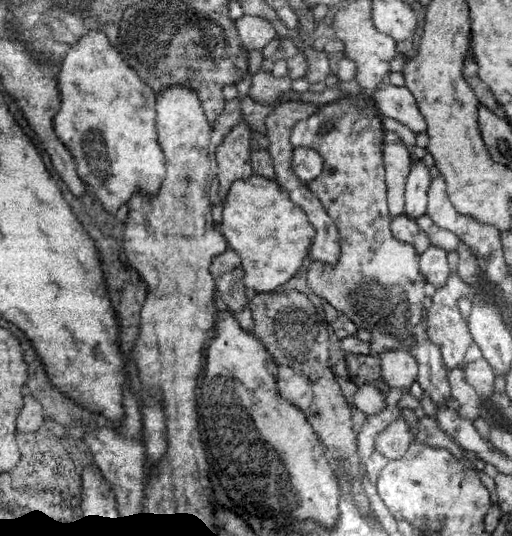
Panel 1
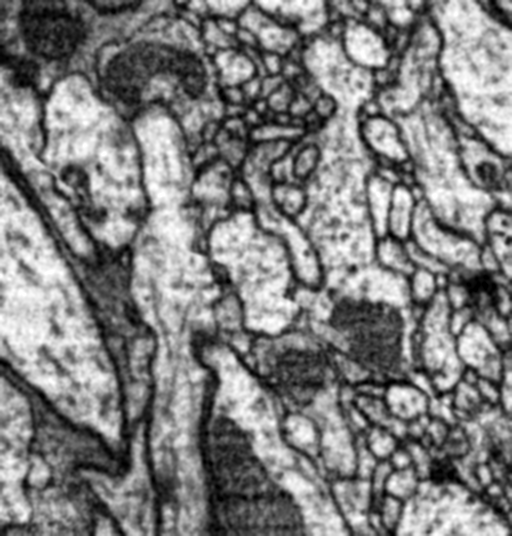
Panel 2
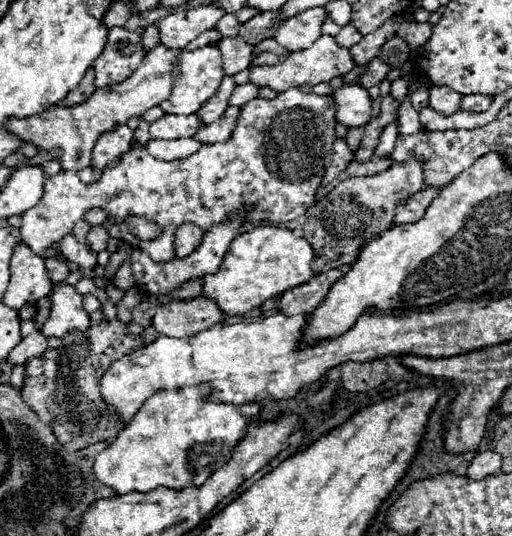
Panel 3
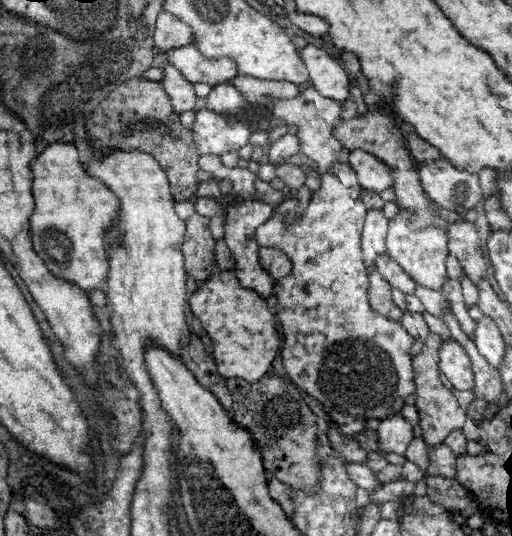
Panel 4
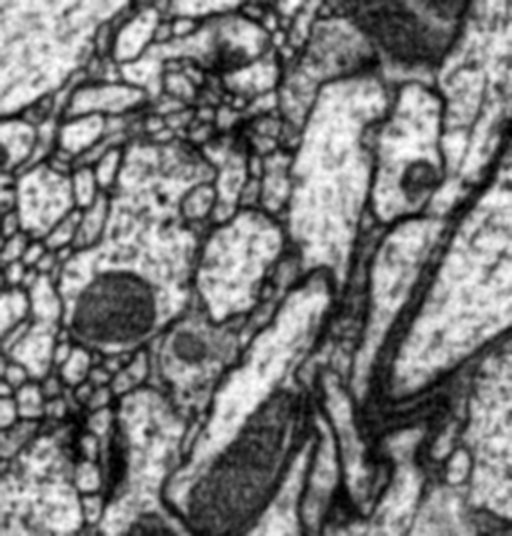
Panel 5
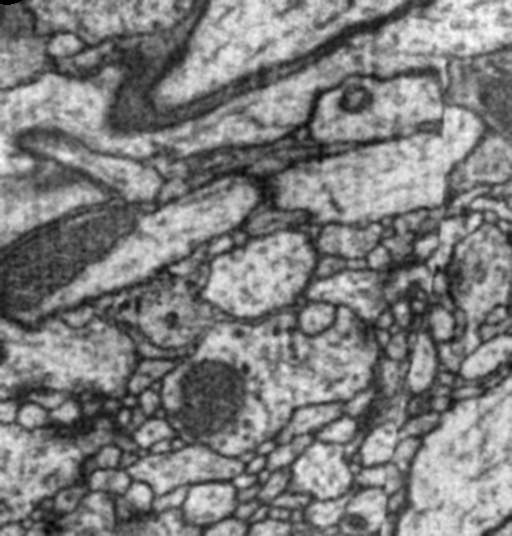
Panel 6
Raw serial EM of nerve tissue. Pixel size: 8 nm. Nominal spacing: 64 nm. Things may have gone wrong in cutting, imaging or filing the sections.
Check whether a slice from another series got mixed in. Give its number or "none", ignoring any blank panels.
none

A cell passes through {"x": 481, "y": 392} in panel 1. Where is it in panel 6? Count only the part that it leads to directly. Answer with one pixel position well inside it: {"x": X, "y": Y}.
{"x": 140, "y": 496}

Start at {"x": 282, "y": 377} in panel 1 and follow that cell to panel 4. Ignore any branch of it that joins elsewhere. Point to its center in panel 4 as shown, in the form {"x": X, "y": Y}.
{"x": 284, "y": 495}

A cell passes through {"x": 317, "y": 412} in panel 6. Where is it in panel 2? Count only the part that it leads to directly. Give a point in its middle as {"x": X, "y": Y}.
{"x": 389, "y": 253}

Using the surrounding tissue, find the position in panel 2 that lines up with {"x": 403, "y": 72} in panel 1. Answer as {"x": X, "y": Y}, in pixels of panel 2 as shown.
{"x": 383, "y": 103}

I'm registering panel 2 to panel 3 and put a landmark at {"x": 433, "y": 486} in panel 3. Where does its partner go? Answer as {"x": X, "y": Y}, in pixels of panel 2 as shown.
{"x": 21, "y": 414}

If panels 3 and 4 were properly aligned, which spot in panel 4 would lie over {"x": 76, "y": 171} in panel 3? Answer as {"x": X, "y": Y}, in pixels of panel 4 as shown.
{"x": 344, "y": 134}

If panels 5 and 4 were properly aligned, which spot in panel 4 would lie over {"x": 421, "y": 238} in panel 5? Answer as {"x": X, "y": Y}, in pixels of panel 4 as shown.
{"x": 50, "y": 299}

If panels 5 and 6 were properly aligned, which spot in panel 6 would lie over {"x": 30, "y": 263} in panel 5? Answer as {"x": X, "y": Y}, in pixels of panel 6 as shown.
{"x": 247, "y": 484}

